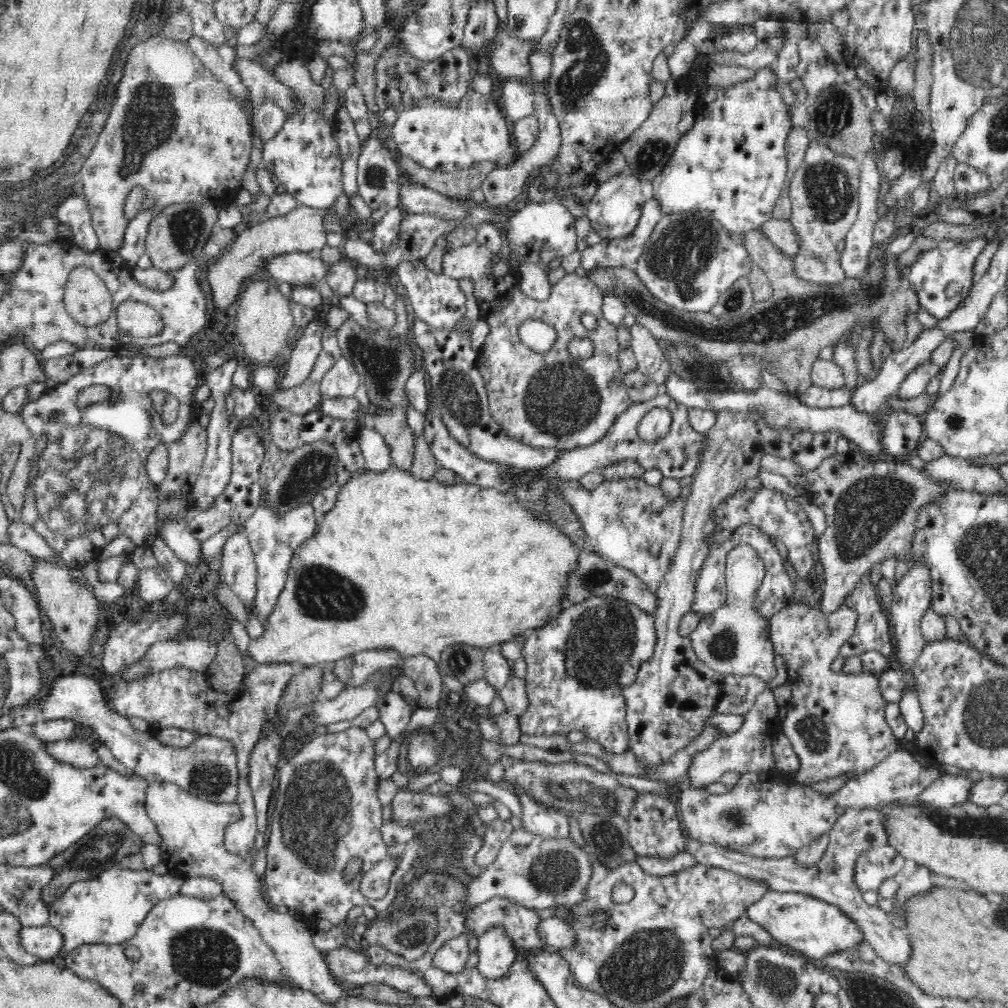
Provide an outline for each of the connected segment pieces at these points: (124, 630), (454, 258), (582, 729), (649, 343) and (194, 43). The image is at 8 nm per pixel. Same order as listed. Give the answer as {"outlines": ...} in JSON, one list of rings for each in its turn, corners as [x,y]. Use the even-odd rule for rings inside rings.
{"outlines":[[[[175,614],[170,618],[159,618],[154,620],[139,620],[135,623],[130,620],[118,624],[112,629],[110,636],[105,644],[104,652],[101,655],[100,664],[107,673],[122,675],[130,670],[130,666],[142,660],[148,653],[150,645],[158,641],[171,640],[175,633],[186,630],[187,620],[184,614]]],[[[479,243],[461,244],[450,249],[442,258],[439,273],[458,282],[468,282],[472,286],[472,296],[479,308],[479,318],[487,326],[484,343],[477,352],[476,369],[482,376],[487,409],[494,423],[500,426],[504,437],[510,442],[529,446],[538,450],[569,451],[592,446],[602,441],[614,422],[623,414],[631,401],[622,385],[623,371],[618,366],[617,355],[621,350],[617,339],[616,325],[606,321],[602,315],[602,287],[598,286],[588,275],[577,276],[567,273],[556,284],[552,284],[550,296],[543,301],[530,298],[522,289],[520,271],[511,267],[504,274],[498,274],[494,249]],[[584,314],[594,315],[600,330],[590,331],[582,324]],[[550,326],[555,333],[555,343],[545,353],[530,349],[520,338],[521,331],[530,327]],[[588,338],[593,342],[594,352],[590,358],[579,358],[571,352],[572,340]]],[[[592,595],[582,599],[582,602],[566,606],[556,620],[552,620],[552,624],[546,626],[546,628],[529,630],[524,638],[523,658],[527,664],[527,674],[524,679],[527,686],[527,698],[530,703],[530,708],[526,710],[524,716],[519,717],[521,734],[529,737],[546,736],[552,738],[554,736],[566,737],[570,732],[580,732],[585,738],[583,741],[595,742],[599,748],[601,748],[603,754],[622,756],[622,754],[629,752],[630,733],[628,732],[627,723],[628,703],[626,703],[624,694],[630,686],[636,684],[636,678],[638,678],[638,672],[640,672],[642,664],[654,656],[654,650],[658,641],[654,614],[646,612],[632,603],[620,600],[620,598],[614,595]]],[[[638,319],[629,326],[629,329],[631,332],[630,345],[638,362],[637,369],[660,386],[670,370],[668,358],[663,354],[664,350],[652,331],[638,322]]],[[[193,33],[185,40],[185,43],[200,59],[200,62],[220,79],[220,82],[230,85],[230,89],[237,94],[238,98],[249,100],[240,79],[233,70],[230,70],[232,59],[236,57],[234,45],[227,45],[225,42],[214,44]]]]}

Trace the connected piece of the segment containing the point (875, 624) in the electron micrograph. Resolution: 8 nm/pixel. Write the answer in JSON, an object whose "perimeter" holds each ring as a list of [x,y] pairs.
{"perimeter":[[[867,578],[862,580],[860,584],[858,584],[858,589],[854,590],[854,593],[850,594],[849,598],[846,598],[845,604],[852,605],[854,609],[858,611],[858,620],[854,634],[840,647],[840,656],[847,659],[854,658],[854,656],[868,651],[878,651],[886,658],[892,658],[892,656],[896,654],[896,646],[892,644],[892,642],[894,642],[894,636],[892,636],[891,621],[888,620],[888,616],[882,613],[882,606],[880,606],[878,602],[876,586],[870,583]]]}

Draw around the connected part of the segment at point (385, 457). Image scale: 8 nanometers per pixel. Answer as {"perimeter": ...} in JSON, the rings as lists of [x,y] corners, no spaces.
{"perimeter":[[[374,428],[360,432],[357,440],[370,473],[382,474],[391,468],[389,448]]]}

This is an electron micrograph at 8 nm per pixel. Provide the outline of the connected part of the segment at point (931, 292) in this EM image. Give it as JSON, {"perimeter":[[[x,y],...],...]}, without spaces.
{"perimeter":[[[977,236],[962,242],[942,244],[918,260],[910,270],[909,281],[920,295],[923,310],[939,321],[945,321],[966,304],[977,286],[976,266],[982,252],[986,250],[987,242],[985,237]]]}

